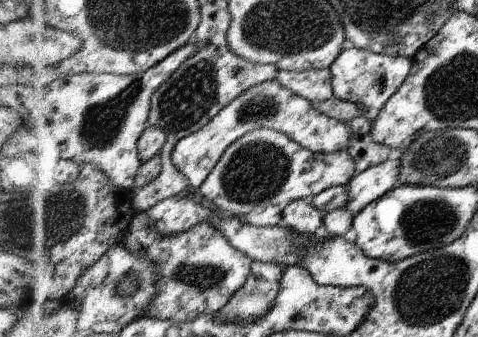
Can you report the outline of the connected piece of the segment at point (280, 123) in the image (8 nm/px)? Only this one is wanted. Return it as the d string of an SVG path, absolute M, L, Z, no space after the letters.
M272 79L240 95L240 98L230 103L202 131L185 137L174 149L172 159L180 171L190 179L191 184L201 188L234 143L250 132L265 128L282 131L290 139L294 139L302 147L314 153L331 154L347 151L350 147L350 139L353 138L350 125L346 125L346 121L338 121L322 113L308 99L282 87L278 79Z

